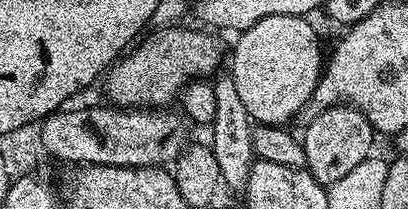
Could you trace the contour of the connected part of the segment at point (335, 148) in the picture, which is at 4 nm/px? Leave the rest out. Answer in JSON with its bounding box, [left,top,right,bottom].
[302,103,374,186]

